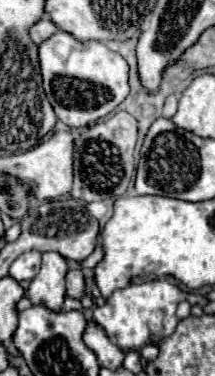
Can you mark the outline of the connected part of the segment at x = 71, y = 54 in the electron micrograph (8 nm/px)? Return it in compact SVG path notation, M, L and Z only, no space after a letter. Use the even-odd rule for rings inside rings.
M58 31L40 45L44 91L56 117L68 127L84 127L112 113L128 95L128 63L100 41L78 41Z

